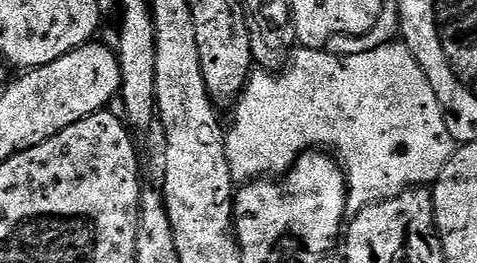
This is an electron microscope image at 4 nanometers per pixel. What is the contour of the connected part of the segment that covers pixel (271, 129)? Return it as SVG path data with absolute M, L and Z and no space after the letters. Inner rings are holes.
M399 41L383 43L380 47L369 48L368 51L355 51L352 55L330 55L329 52L330 50L327 49L299 49L292 54L285 69L278 73L272 73L267 69L252 70L251 76L247 78L245 89L233 104L235 116L232 117L231 123L229 119L229 126L225 131L231 176L237 181L282 177L290 171L300 155L312 149L326 149L333 153L339 166L343 168L343 174L347 177L347 209L351 213L365 209L374 203L397 197L402 191L409 191L413 187L427 187L434 184L447 162L455 155L457 144L447 128L447 118L443 116L443 106L437 101L437 93L433 85L429 85L429 77L425 77L421 65L415 60L414 53Z

